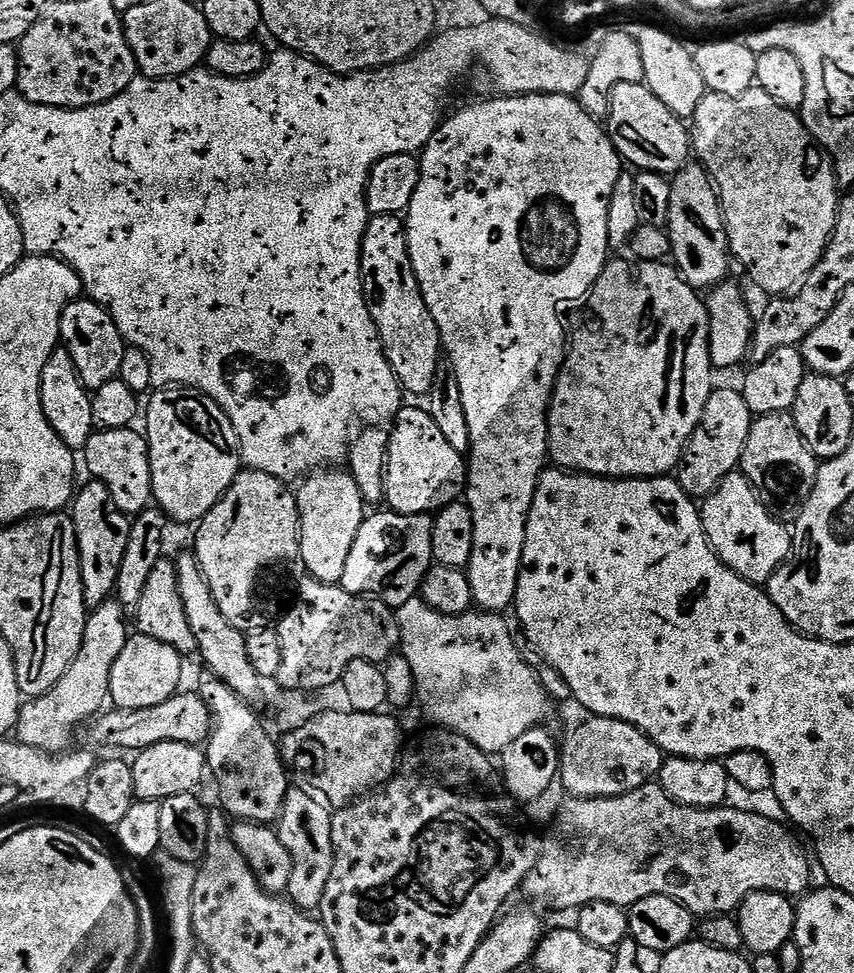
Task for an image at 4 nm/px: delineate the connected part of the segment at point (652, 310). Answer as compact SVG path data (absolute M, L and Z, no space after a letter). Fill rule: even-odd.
M613 259L605 264L595 286L588 293L586 305L588 304L588 308L592 312L586 313L581 318L580 325L577 326L573 336L571 333L570 347L564 357L564 367L561 368L560 376L556 379L556 389L552 391L552 402L548 405L548 455L551 463L555 467L590 476L647 478L671 473L683 458L684 447L694 434L694 430L702 418L702 410L706 410L706 402L714 387L714 381L712 381L714 369L708 345L708 335L710 334L708 306L702 299L701 293L690 287L671 263L658 260L627 259Z

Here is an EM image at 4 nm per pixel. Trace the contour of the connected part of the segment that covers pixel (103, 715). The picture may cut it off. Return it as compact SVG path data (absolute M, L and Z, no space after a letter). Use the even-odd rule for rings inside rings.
M180 690L168 701L145 709L120 709L113 707L112 712L104 710L83 725L82 736L92 744L101 744L104 748L129 748L132 754L141 748L149 748L158 742L186 742L203 745L213 727L212 709L195 691Z

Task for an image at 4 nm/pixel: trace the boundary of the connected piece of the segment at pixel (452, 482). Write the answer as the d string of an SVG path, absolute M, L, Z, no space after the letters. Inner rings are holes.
M401 407L391 421L388 464L384 467L384 499L387 507L404 516L435 514L465 495L468 466L465 457L446 442L438 422L423 407Z

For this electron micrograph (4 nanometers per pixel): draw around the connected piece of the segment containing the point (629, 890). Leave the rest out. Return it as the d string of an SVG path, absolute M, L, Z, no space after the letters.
M645 786L627 792L621 796L590 796L587 798L572 798L567 801L569 804L560 812L556 820L556 836L560 840L545 839L540 845L540 857L536 868L524 881L523 891L529 892L536 900L545 900L552 908L573 908L579 910L590 902L610 902L622 909L629 909L632 905L642 902L642 898L651 896L669 896L678 902L682 902L692 911L693 917L707 918L710 916L726 916L735 913L740 904L747 896L755 892L781 892L789 898L800 898L809 891L808 883L812 880L812 864L800 845L801 837L787 823L779 824L768 816L759 816L756 812L743 812L740 808L688 808L679 804L676 800L669 798L659 786Z

